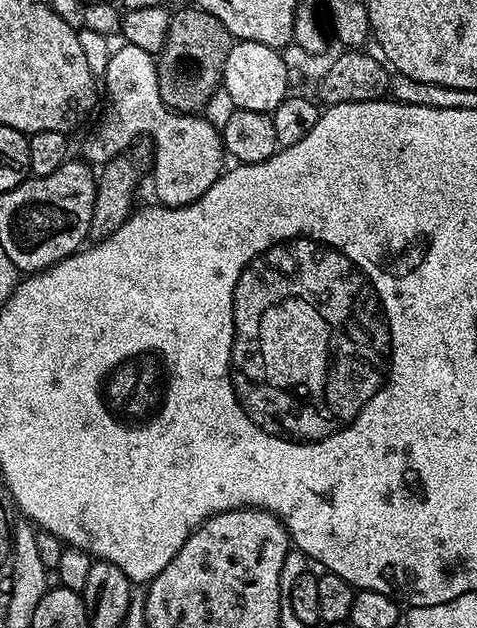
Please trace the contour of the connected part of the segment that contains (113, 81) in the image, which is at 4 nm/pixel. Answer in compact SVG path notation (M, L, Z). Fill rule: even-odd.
M128 43L114 49L108 60L106 70L101 75L101 81L105 88L101 96L101 112L96 126L90 128L86 134L81 150L82 159L93 166L102 166L111 161L115 156L124 153L128 149L127 143L127 112L141 112L144 130L151 136L152 149L155 153L151 158L151 174L153 170L153 190L157 193L156 201L163 206L189 206L195 200L199 200L215 184L215 180L221 177L227 166L225 146L221 143L221 131L215 125L212 126L207 119L197 114L179 114L165 106L158 94L158 70L156 59L152 53L142 48L137 48Z

